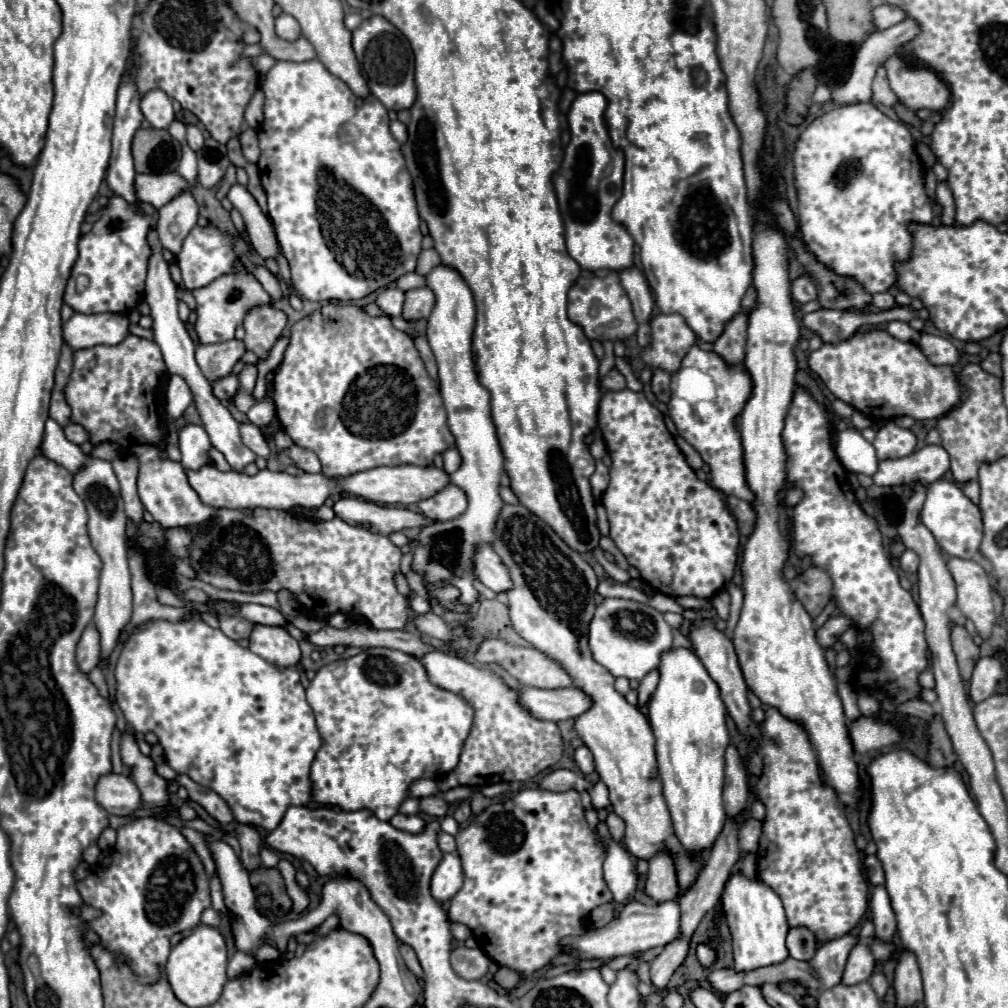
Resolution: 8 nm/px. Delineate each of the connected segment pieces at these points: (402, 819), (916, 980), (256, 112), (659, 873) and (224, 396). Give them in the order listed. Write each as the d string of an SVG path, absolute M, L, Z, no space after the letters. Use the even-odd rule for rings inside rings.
M396 814L396 816L390 820L390 824L392 824L394 828L398 828L398 830L412 832L412 834L416 834L416 832L420 832L420 830L424 828L424 820L422 820L420 816L406 816L406 814Z
M902 950L900 958L898 958L896 976L894 976L894 990L896 990L898 1004L916 1004L916 1000L924 998L918 960L908 950Z
M258 90L254 96L252 96L252 100L250 100L250 104L248 104L248 108L246 108L246 124L250 126L250 128L258 128L260 124L262 124L262 120L264 120L264 114L262 114L262 108L264 108L264 94Z
M666 852L656 854L650 862L650 870L648 870L648 878L646 878L646 894L656 902L670 902L678 896L678 884L676 884L676 872L674 872L674 864L672 858Z
M228 374L224 378L218 378L218 380L210 382L210 386L212 386L214 396L220 402L224 402L224 400L228 400L228 396L236 394L236 390L238 390L238 376L236 374Z

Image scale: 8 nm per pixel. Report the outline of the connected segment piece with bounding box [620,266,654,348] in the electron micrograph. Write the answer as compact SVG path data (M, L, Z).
M636 266L620 272L620 280L624 290L628 292L628 298L634 308L634 318L638 322L638 332L636 332L638 346L646 348L650 346L650 314L654 308L654 298L644 280L644 274Z

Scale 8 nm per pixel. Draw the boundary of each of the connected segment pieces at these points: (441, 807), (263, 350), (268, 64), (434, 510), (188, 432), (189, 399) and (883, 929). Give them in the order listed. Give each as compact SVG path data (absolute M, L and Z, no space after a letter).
M428 796L428 798L420 798L420 810L428 816L438 816L444 818L446 812L450 808L450 802L438 798L438 796Z
M254 306L244 316L244 344L264 360L286 326L286 314L272 306Z
M264 54L254 57L251 60L256 70L258 70L258 72L262 75L266 74L276 62L276 60L271 56Z
M448 484L436 496L418 502L418 506L420 512L430 520L452 520L460 516L460 512L464 512L466 508L464 492L460 492L460 488L456 488L454 484Z
M186 424L180 430L180 452L182 452L182 466L186 470L200 470L210 462L210 438L202 426Z
M168 376L166 384L164 384L164 406L166 406L166 412L172 416L172 418L180 418L184 414L184 410L194 402L194 396L192 396L192 390L190 386L186 384L186 380L182 376Z
M874 886L872 898L870 898L870 910L872 910L874 928L876 928L876 938L890 944L896 934L896 918L890 908L888 892L884 886Z

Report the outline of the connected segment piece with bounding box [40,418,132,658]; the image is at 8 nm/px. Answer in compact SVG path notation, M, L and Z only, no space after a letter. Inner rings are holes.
M48 418L44 440L40 446L42 454L58 464L62 464L68 472L72 472L72 486L78 496L82 496L86 510L88 510L88 534L92 540L92 548L98 552L102 560L102 572L100 572L100 590L98 590L98 604L94 614L94 624L100 632L100 646L102 656L106 658L114 646L118 644L118 634L124 628L124 624L130 620L132 614L132 590L130 590L130 572L128 572L128 548L126 548L126 516L124 516L124 502L120 496L120 484L112 470L112 464L108 460L94 458L92 454L86 454L78 444L70 442L62 428Z

